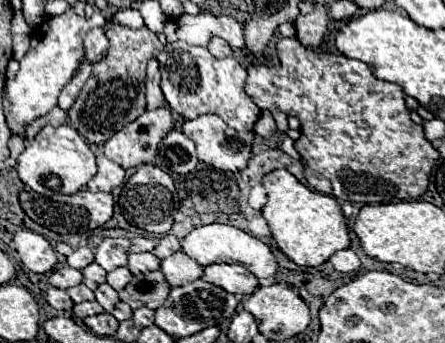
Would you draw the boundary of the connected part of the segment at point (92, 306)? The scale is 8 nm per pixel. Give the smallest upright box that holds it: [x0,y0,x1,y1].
[73,302,105,318]

